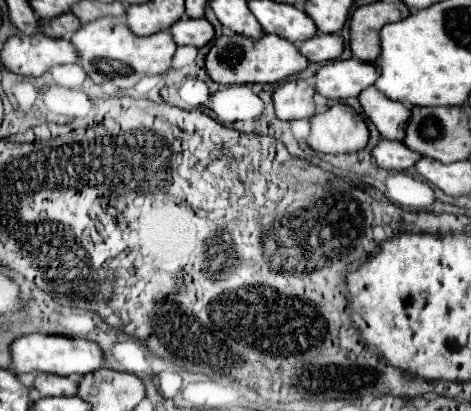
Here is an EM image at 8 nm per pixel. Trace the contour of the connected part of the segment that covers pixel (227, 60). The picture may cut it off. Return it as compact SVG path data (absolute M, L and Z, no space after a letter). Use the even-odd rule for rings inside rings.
M222 34L220 38L214 40L210 52L206 54L206 72L210 80L218 84L250 84L250 82L272 84L284 80L290 74L302 72L306 66L308 60L298 52L298 48L276 34L264 34L258 40L242 34Z

